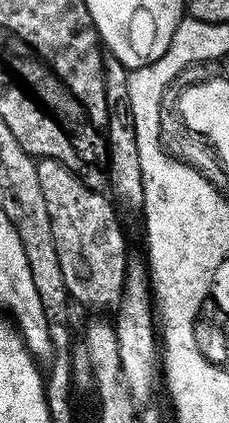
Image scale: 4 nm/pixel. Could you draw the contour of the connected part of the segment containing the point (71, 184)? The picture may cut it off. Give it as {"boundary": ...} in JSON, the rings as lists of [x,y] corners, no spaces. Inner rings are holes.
{"boundary":[[[40,158],[36,160],[36,169],[38,183],[42,185],[42,198],[46,198],[46,211],[50,213],[50,230],[54,234],[58,263],[62,265],[62,278],[66,278],[69,297],[88,308],[115,309],[122,298],[130,253],[124,232],[120,229],[120,220],[112,209],[113,201],[103,191],[83,184],[70,169],[62,166],[62,162]]]}

